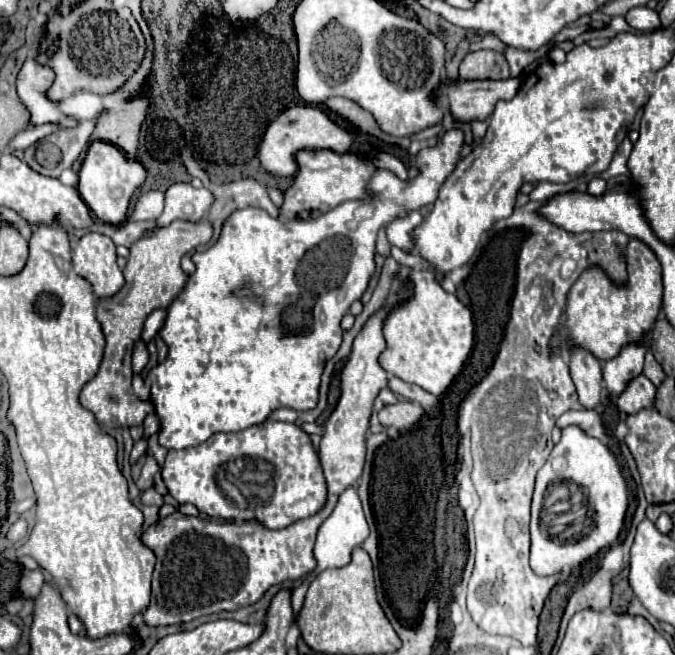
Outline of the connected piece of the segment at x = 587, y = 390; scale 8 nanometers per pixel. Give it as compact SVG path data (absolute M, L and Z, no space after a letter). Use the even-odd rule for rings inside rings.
M569 350L571 378L577 386L579 402L585 410L595 410L601 402L601 364L585 350Z

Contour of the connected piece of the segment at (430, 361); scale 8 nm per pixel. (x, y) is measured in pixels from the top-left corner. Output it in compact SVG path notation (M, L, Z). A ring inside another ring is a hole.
M411 270L407 278L415 282L415 296L389 314L387 326L383 326L387 350L379 362L389 374L417 384L435 396L443 396L473 348L473 318L457 296L447 294L435 282L431 270Z

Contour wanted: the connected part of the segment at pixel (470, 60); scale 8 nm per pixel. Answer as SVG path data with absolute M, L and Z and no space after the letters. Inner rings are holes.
M479 50L469 52L459 68L459 78L477 80L477 78L489 78L489 80L507 80L509 64L501 52L495 50Z

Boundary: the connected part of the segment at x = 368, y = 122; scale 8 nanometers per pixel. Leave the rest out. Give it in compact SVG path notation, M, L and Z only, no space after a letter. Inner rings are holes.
M329 98L325 104L327 104L329 110L337 112L339 116L343 116L351 124L355 124L363 134L371 134L371 136L375 136L375 138L379 138L379 140L383 140L387 144L395 144L395 146L399 146L403 150L409 148L409 140L407 138L395 138L395 136L389 136L383 130L379 130L375 118L367 110L363 110L361 106L351 102L349 98Z

